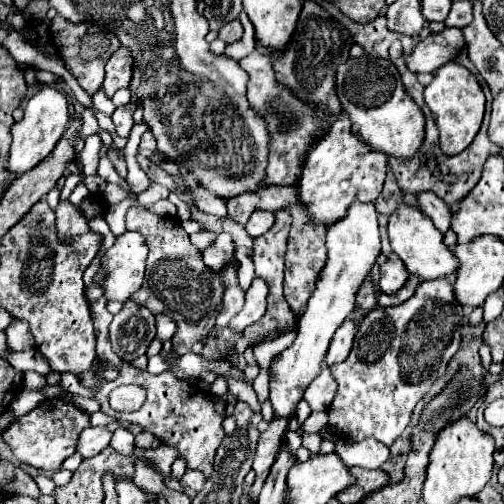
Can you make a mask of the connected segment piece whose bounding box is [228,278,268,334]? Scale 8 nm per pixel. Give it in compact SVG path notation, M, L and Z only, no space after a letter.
M254 278L252 286L246 290L246 304L244 308L238 312L238 316L234 316L230 320L230 330L234 334L242 334L242 330L250 324L254 324L256 320L260 320L266 312L266 296L268 296L268 286L266 282L262 282L262 278Z

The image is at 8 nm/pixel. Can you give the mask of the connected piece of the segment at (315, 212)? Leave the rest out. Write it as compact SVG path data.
M342 112L338 122L318 140L308 154L300 178L300 204L306 206L310 222L332 226L342 220L352 202L376 202L386 178L386 154L374 152L350 132L350 118Z

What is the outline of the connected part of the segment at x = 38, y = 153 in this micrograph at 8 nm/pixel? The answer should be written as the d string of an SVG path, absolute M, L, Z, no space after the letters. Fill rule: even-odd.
M44 88L38 94L34 94L24 108L24 118L12 126L12 144L10 144L6 170L14 176L20 176L38 166L62 138L68 120L70 120L68 100L62 92L58 92L56 88Z

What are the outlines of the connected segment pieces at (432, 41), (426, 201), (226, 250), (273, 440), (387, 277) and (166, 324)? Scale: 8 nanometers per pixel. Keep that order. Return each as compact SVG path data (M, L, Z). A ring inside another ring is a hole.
M446 28L442 32L434 32L428 38L420 40L414 50L406 58L406 66L410 72L430 72L434 74L440 66L454 60L458 52L464 48L464 36L458 28Z
M418 194L418 202L420 202L420 208L424 214L428 214L434 222L434 226L446 234L450 230L450 214L454 214L454 206L448 206L446 202L442 202L438 196L434 194Z
M222 232L217 235L216 242L202 253L204 264L213 271L219 271L223 263L234 256L235 244L228 233Z
M272 418L268 430L260 434L256 458L252 464L252 468L256 470L256 482L248 490L252 498L258 498L258 490L262 490L270 474L270 466L274 464L274 458L278 456L278 446L282 446L282 438L286 436L288 424L290 424L288 418Z
M384 260L380 264L380 280L378 286L384 294L394 294L396 290L400 290L404 286L404 282L408 280L408 272L402 260Z
M156 314L156 328L158 328L158 334L156 334L158 340L172 340L174 330L178 326L168 314Z

